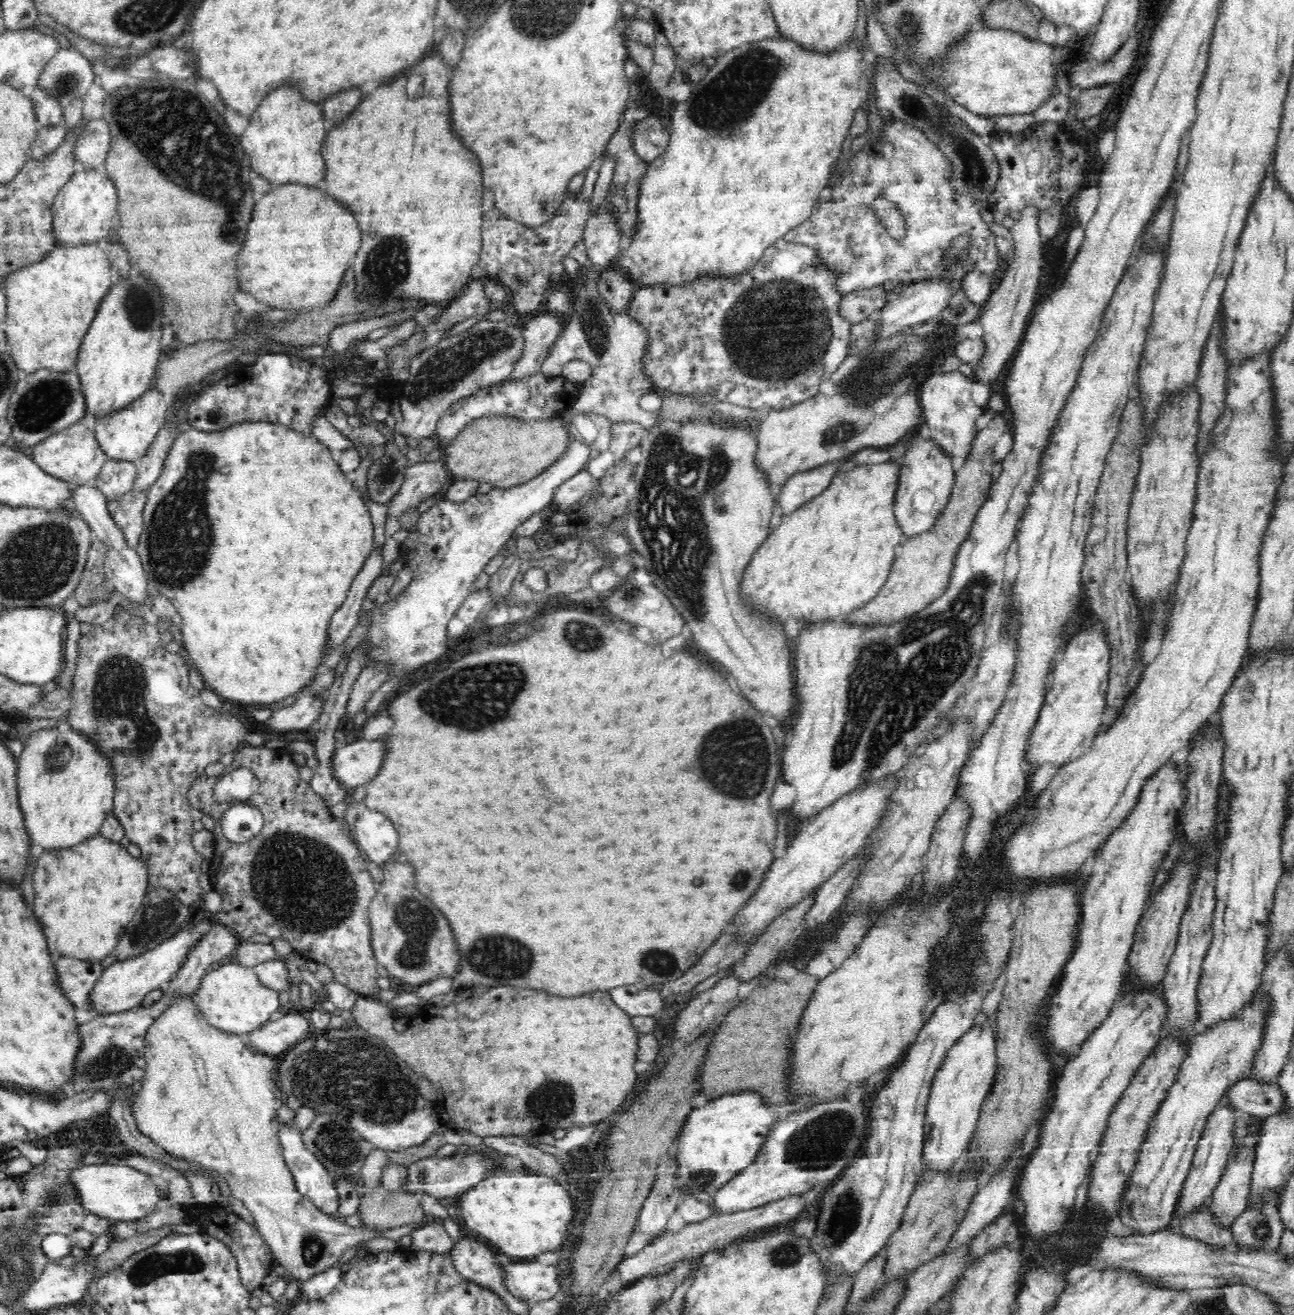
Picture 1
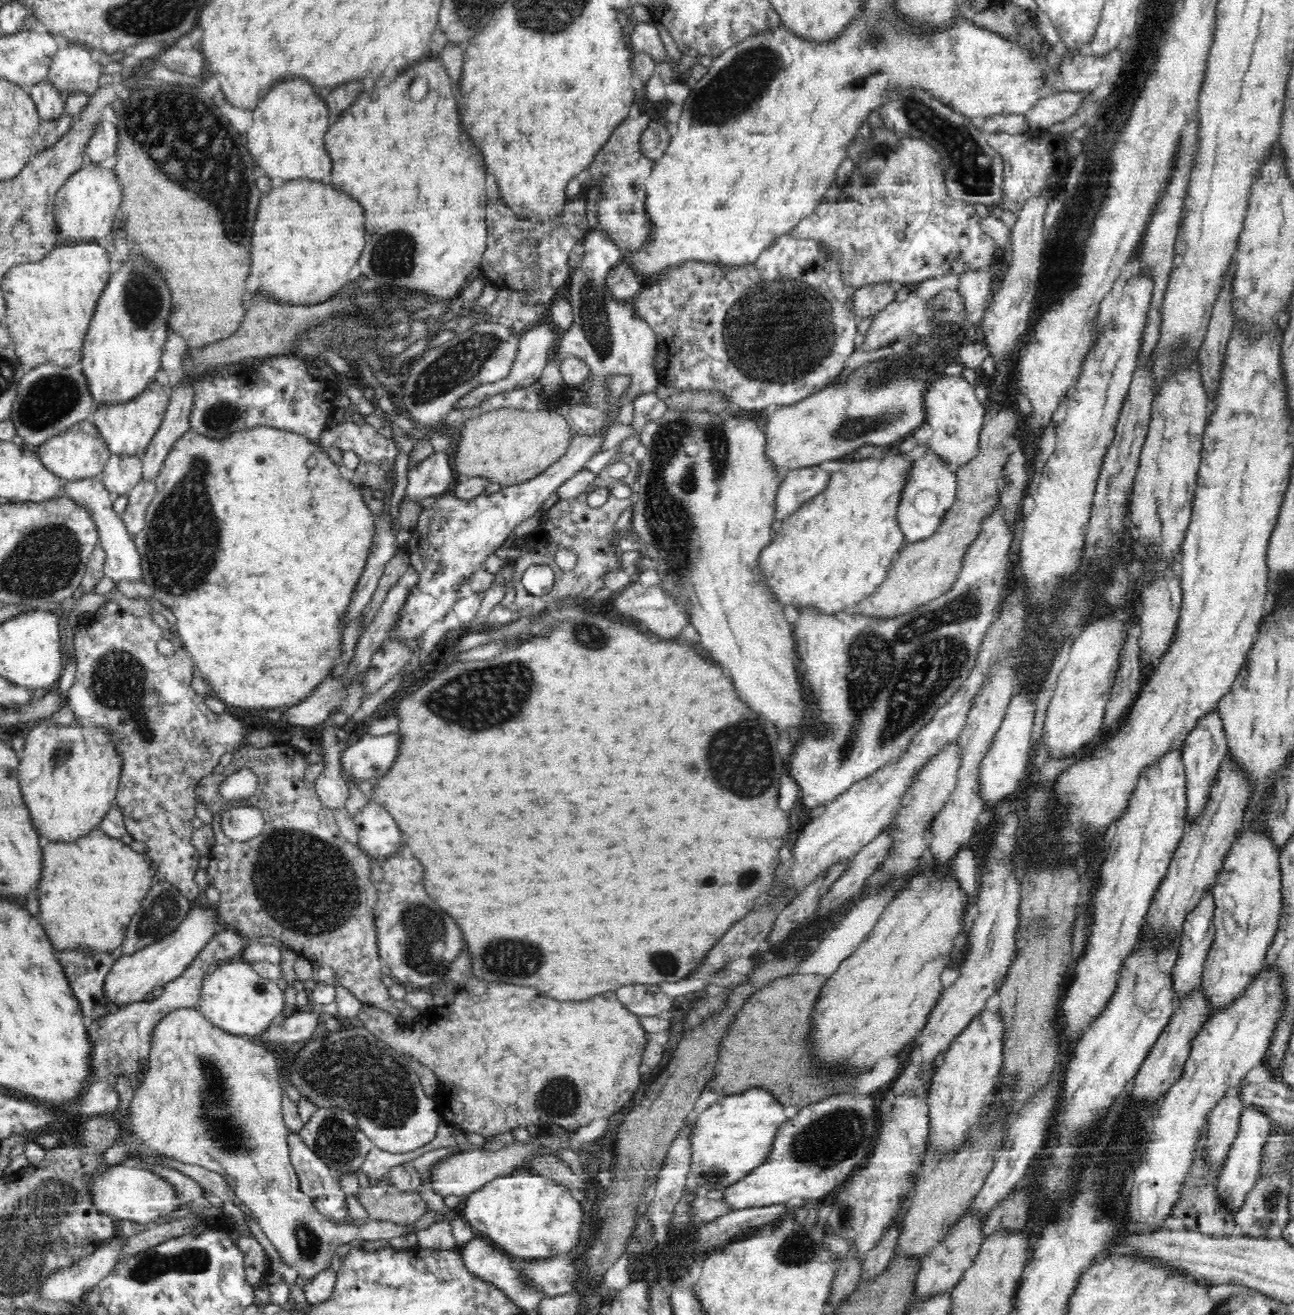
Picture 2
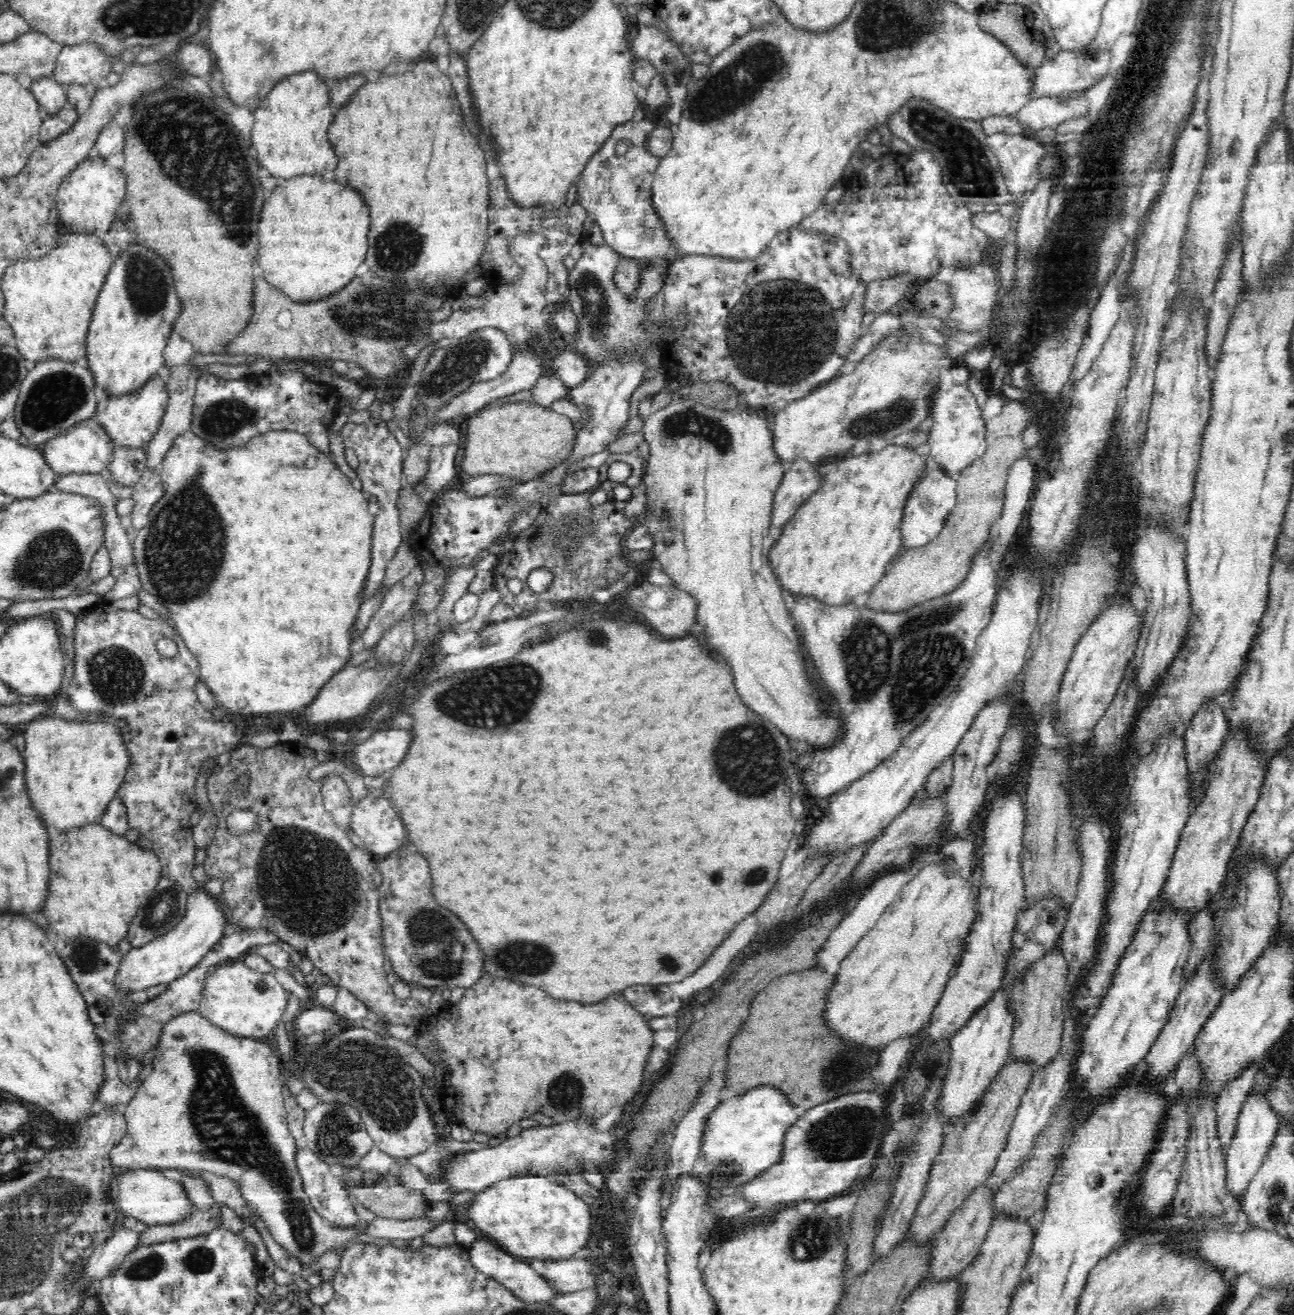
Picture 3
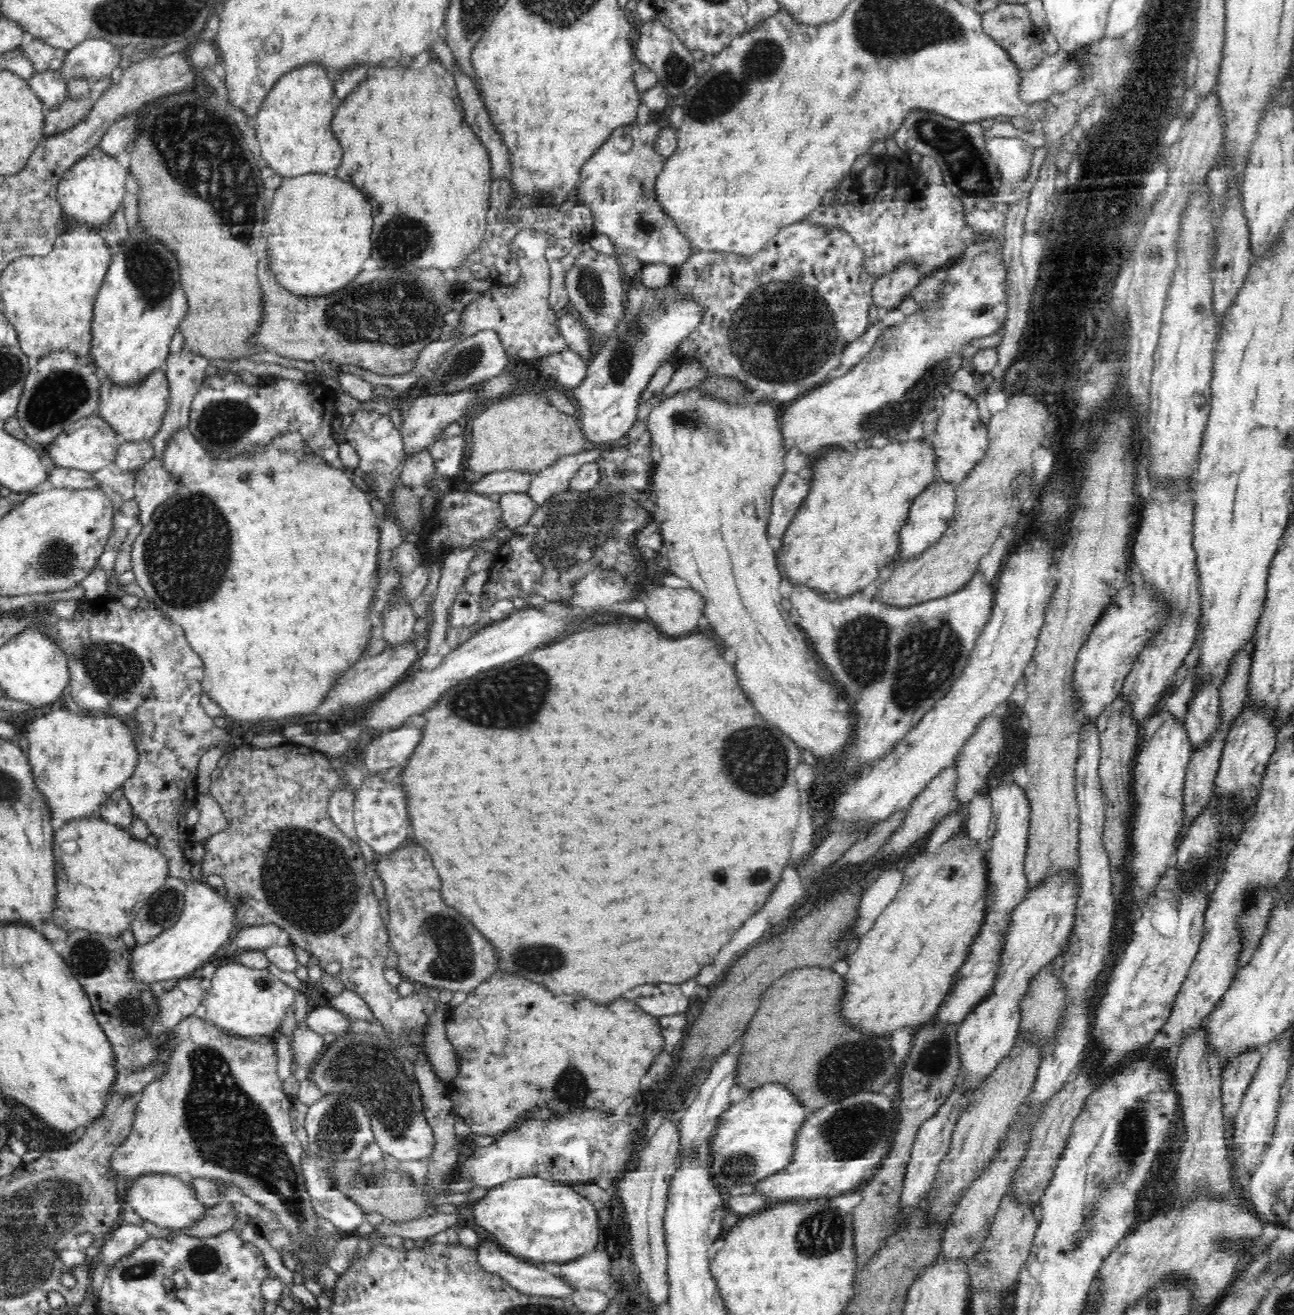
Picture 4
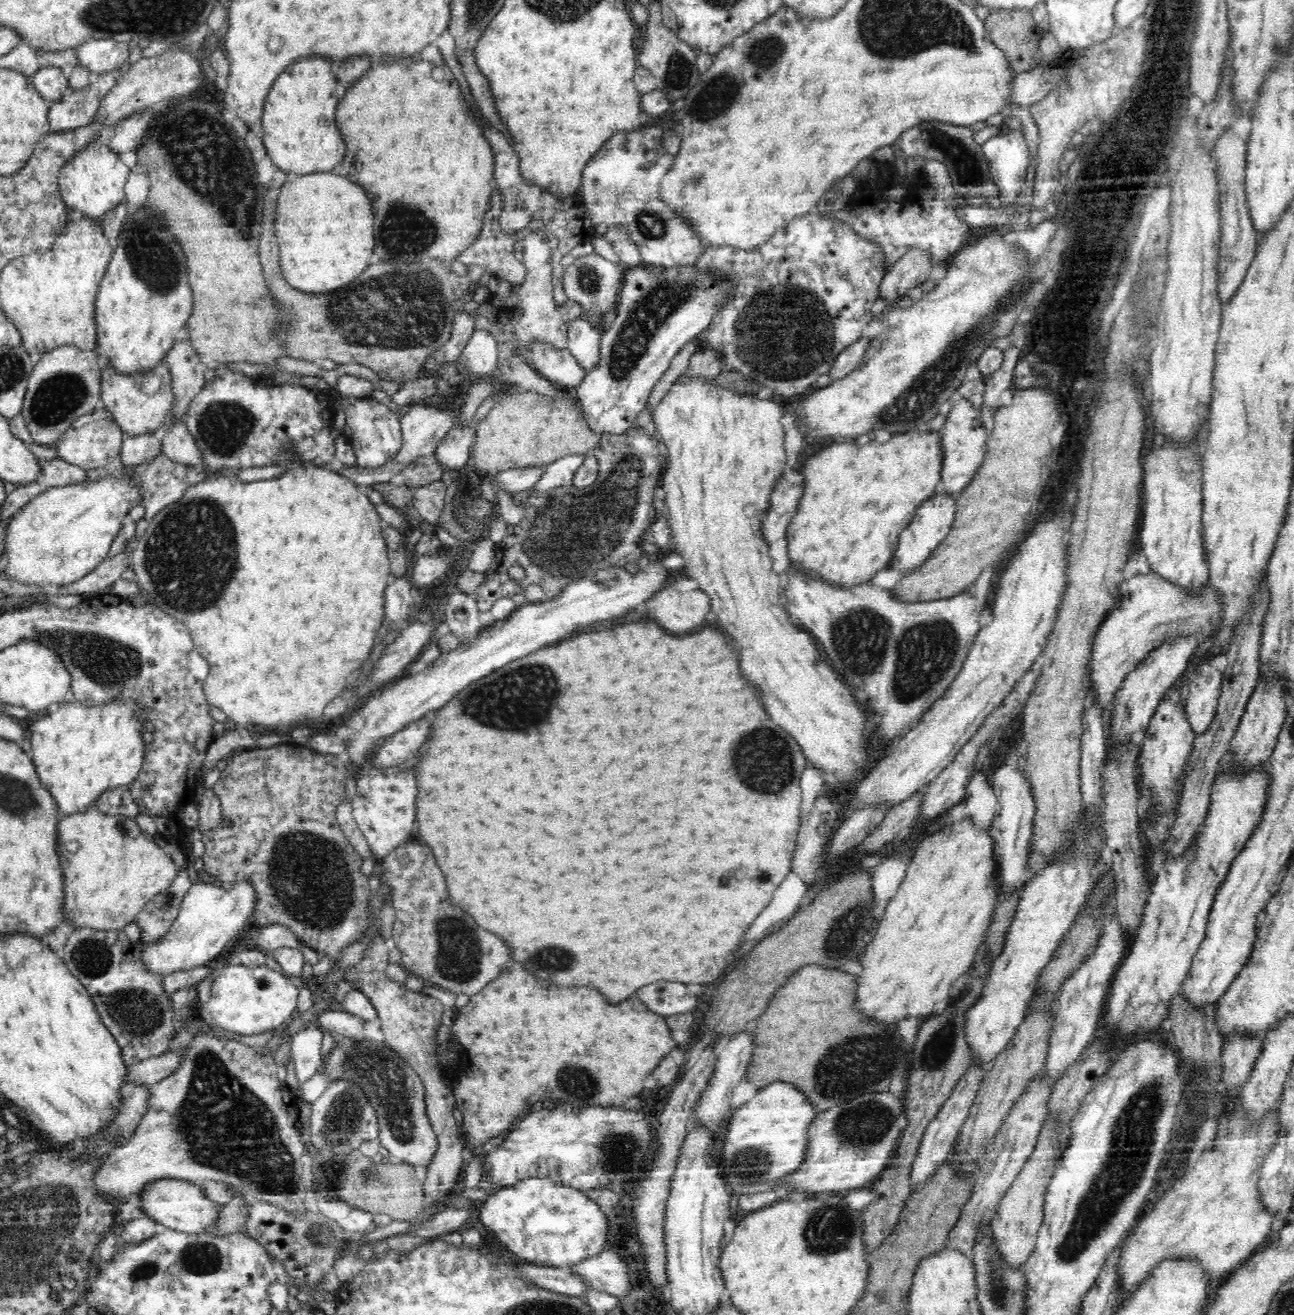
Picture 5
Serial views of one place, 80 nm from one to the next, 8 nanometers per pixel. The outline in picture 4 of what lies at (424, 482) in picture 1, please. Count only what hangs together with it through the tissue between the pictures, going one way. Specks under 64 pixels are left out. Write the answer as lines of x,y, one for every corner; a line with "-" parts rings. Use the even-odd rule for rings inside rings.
464,434
450,436
450,438
440,439
429,448
434,465
441,476
448,479
460,472
462,460
466,456
466,442
469,441

